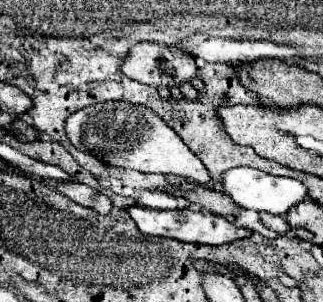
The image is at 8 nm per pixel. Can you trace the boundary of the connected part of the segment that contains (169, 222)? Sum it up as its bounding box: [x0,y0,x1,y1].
[129,207,251,245]

